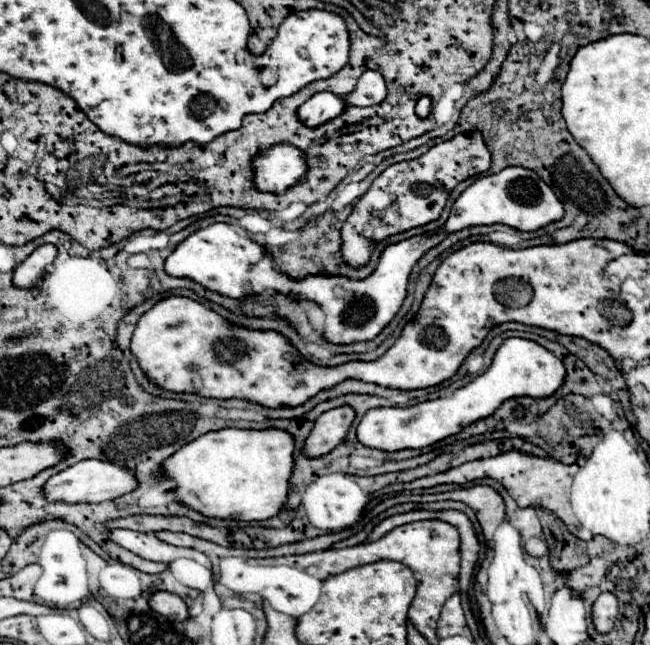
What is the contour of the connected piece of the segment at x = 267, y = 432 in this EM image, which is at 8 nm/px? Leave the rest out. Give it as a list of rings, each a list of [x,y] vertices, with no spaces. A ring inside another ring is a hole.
[[[222,429],[210,431],[196,441],[190,441],[174,455],[164,459],[162,463],[162,479],[170,479],[176,483],[172,493],[178,497],[178,503],[206,515],[218,519],[238,519],[238,521],[264,521],[282,509],[288,495],[288,479],[292,475],[292,451],[294,441],[290,433],[280,429]]]

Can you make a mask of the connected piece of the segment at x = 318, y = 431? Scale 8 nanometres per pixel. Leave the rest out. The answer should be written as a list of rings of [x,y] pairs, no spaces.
[[[348,405],[322,413],[316,419],[314,429],[306,437],[302,453],[310,459],[330,453],[334,447],[338,447],[344,441],[352,421],[354,421],[354,409]]]

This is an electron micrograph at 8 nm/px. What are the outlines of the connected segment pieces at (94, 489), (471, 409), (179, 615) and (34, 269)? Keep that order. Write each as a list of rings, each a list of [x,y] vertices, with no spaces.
[[[82,459],[76,465],[52,475],[44,485],[44,497],[50,503],[100,503],[130,493],[132,489],[136,489],[136,477],[132,477],[130,469],[108,461]]]
[[[510,337],[504,339],[490,367],[472,379],[468,385],[456,389],[450,397],[440,397],[434,401],[424,401],[414,407],[380,407],[370,409],[360,425],[356,427],[356,437],[364,447],[380,449],[380,451],[400,451],[400,449],[422,449],[430,447],[450,435],[460,433],[464,427],[472,425],[478,419],[490,417],[504,401],[514,397],[550,397],[566,377],[566,369],[562,361],[552,355],[542,345]]]
[[[166,591],[154,593],[150,597],[150,607],[166,619],[178,619],[178,621],[188,619],[188,605],[174,593],[166,593]]]
[[[54,245],[38,247],[26,261],[22,261],[14,269],[12,283],[18,289],[32,289],[32,287],[40,285],[42,277],[46,275],[46,267],[50,267],[54,259],[56,259],[56,247]]]

